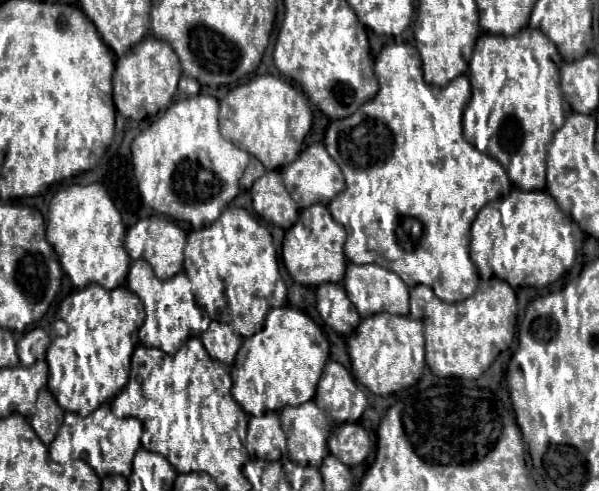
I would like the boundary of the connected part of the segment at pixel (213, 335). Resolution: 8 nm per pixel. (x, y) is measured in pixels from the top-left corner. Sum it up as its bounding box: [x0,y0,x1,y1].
[201,322,243,366]

